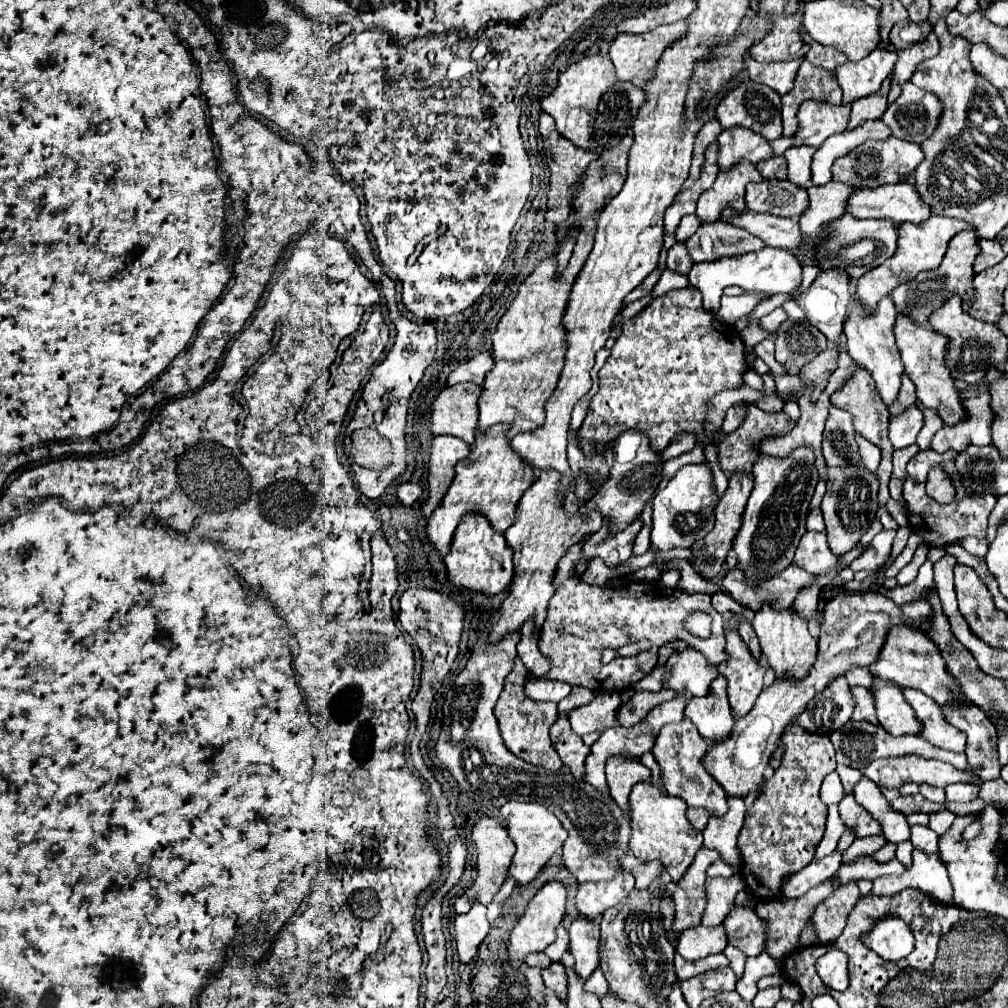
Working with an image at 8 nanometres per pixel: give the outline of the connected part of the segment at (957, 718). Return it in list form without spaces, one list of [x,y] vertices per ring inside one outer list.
[[[946,708],[942,710],[946,720],[960,728],[966,736],[966,756],[968,756],[968,766],[974,774],[978,774],[984,780],[994,780],[1000,778],[1000,762],[998,762],[998,752],[996,752],[996,730],[986,718],[986,714],[980,708]]]

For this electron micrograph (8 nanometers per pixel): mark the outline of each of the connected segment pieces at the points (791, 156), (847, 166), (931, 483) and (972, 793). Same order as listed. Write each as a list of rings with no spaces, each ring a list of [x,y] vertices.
[[[792,146],[784,152],[784,158],[788,162],[788,180],[806,188],[810,182],[810,162],[812,162],[812,154],[816,150],[814,148],[806,148],[806,146]]]
[[[894,136],[886,140],[866,140],[864,144],[856,146],[850,154],[834,162],[832,180],[846,182],[852,188],[878,188],[884,184],[896,184],[906,180],[922,160],[924,160],[924,154],[918,144],[898,140]]]
[[[940,468],[930,470],[926,490],[928,490],[928,495],[938,502],[952,502],[954,500],[954,488],[952,488],[948,476]]]
[[[950,784],[946,786],[946,800],[948,802],[972,802],[978,798],[978,786],[974,784]]]

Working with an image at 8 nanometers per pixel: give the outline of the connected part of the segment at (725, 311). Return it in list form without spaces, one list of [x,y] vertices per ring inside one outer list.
[[[740,294],[740,296],[722,296],[722,306],[718,310],[720,320],[726,324],[734,324],[736,320],[744,318],[754,306],[760,302],[760,294]]]

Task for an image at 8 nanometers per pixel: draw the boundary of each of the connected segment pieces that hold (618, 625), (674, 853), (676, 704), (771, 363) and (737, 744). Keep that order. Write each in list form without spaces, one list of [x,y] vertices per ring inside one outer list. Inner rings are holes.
[[[574,544],[558,562],[554,574],[556,592],[550,598],[548,618],[540,630],[538,640],[540,652],[552,664],[548,678],[566,680],[572,686],[584,686],[584,672],[604,672],[604,676],[598,680],[602,684],[602,690],[622,690],[626,686],[634,686],[644,676],[642,672],[652,672],[652,668],[656,666],[658,648],[674,640],[684,640],[688,646],[698,648],[714,666],[726,660],[724,618],[712,608],[710,594],[686,594],[682,588],[666,588],[660,582],[628,582],[620,586],[582,584],[574,574],[574,564],[578,560],[582,560],[580,544]],[[694,610],[702,610],[712,616],[712,636],[708,640],[690,636],[682,628],[682,620]],[[640,640],[650,640],[650,650],[628,658],[616,656],[610,664],[602,664],[602,652],[606,648],[618,650]]]
[[[640,782],[630,792],[630,850],[640,860],[660,860],[674,882],[678,882],[686,874],[686,870],[694,862],[696,852],[703,846],[702,833],[690,824],[690,820],[686,818],[686,810],[688,806],[682,798],[668,796],[650,782]]]
[[[678,694],[672,702],[664,702],[664,704],[656,706],[654,710],[650,710],[650,714],[646,716],[644,724],[650,726],[650,730],[654,734],[658,734],[662,726],[682,722],[682,718],[684,718],[684,706],[686,706],[684,698]]]
[[[771,337],[764,339],[762,342],[757,344],[754,348],[754,353],[760,356],[764,360],[765,364],[776,374],[776,376],[784,376],[788,374],[786,368],[782,368],[782,364],[777,364],[774,357],[774,342]]]
[[[874,590],[858,592],[858,594],[840,592],[836,598],[828,600],[824,606],[822,624],[820,624],[818,658],[810,674],[800,682],[776,680],[770,688],[766,688],[758,696],[752,712],[736,720],[734,732],[724,742],[718,742],[708,750],[704,758],[708,772],[718,780],[718,784],[732,798],[746,800],[750,798],[750,794],[758,796],[760,786],[764,782],[762,772],[780,744],[782,730],[786,730],[786,726],[790,726],[790,722],[798,714],[804,712],[806,704],[818,692],[822,692],[826,684],[832,684],[838,676],[842,676],[850,668],[854,666],[868,668],[870,664],[874,664],[874,660],[878,660],[878,652],[882,650],[882,644],[886,642],[886,632],[890,632],[892,626],[910,624],[920,630],[922,620],[930,620],[932,616],[934,616],[934,610],[926,598],[898,606],[890,598]]]

